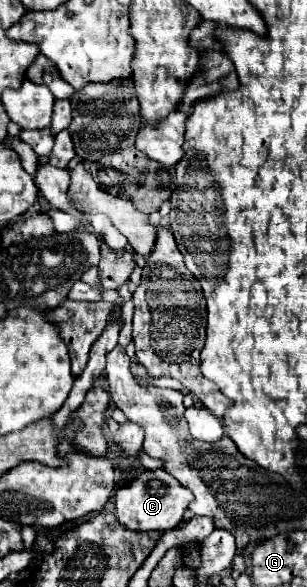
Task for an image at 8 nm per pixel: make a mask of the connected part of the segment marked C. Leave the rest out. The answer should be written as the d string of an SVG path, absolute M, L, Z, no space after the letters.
M163 469L143 471L139 477L127 481L123 487L119 487L115 493L117 519L133 531L175 529L181 523L181 517L185 515L191 501L193 501L193 493L189 489L185 489L175 477L171 477Z

